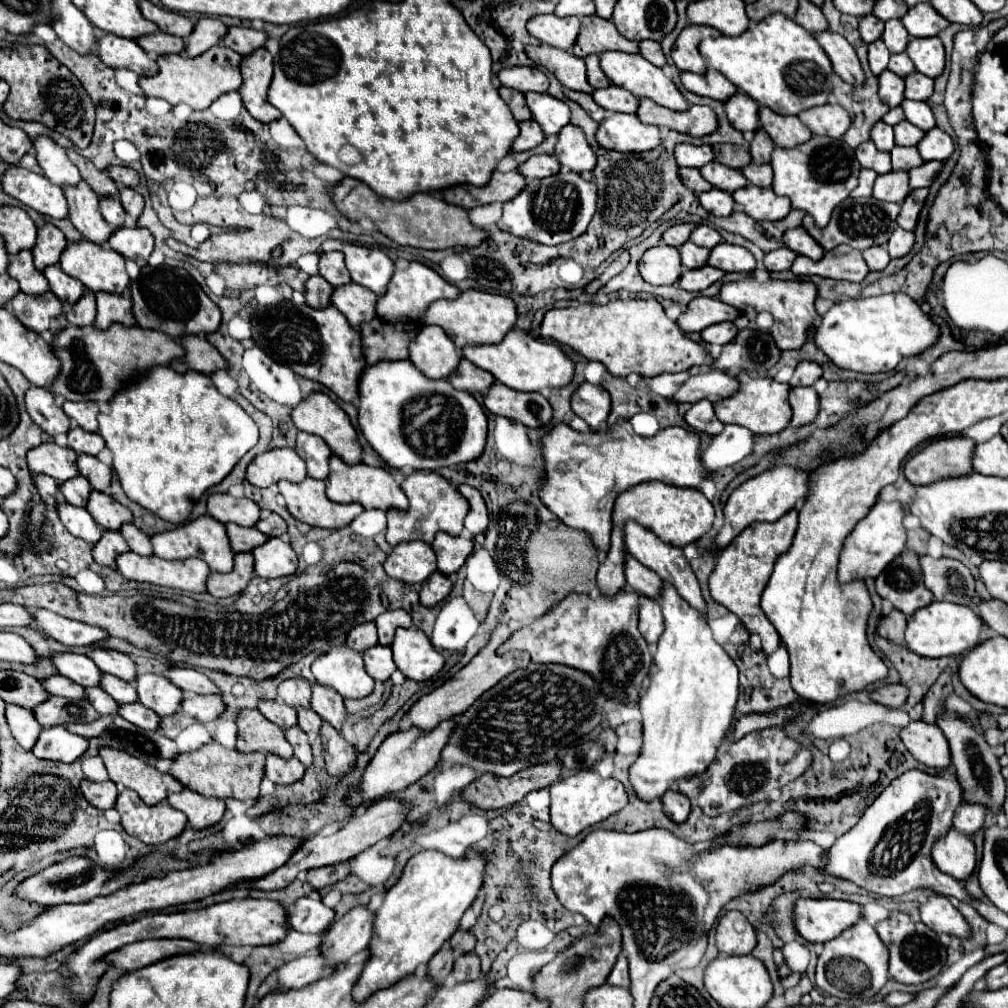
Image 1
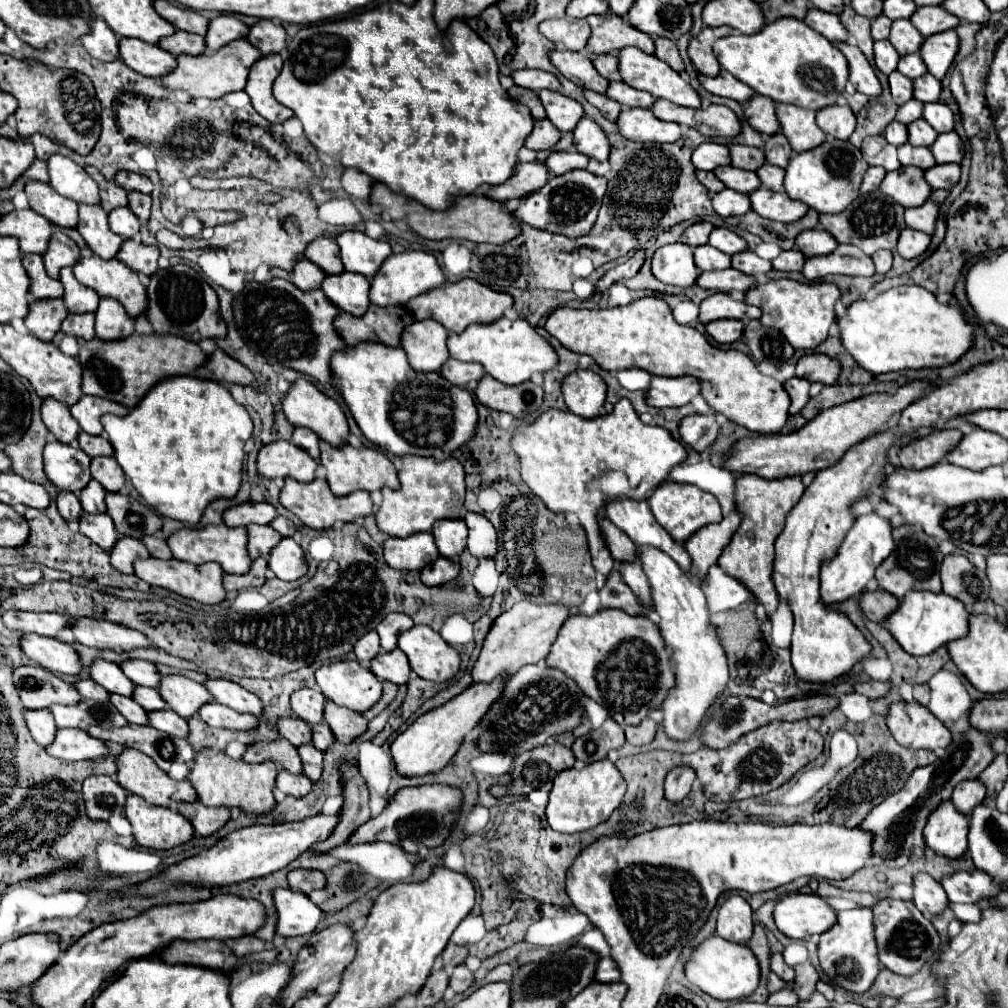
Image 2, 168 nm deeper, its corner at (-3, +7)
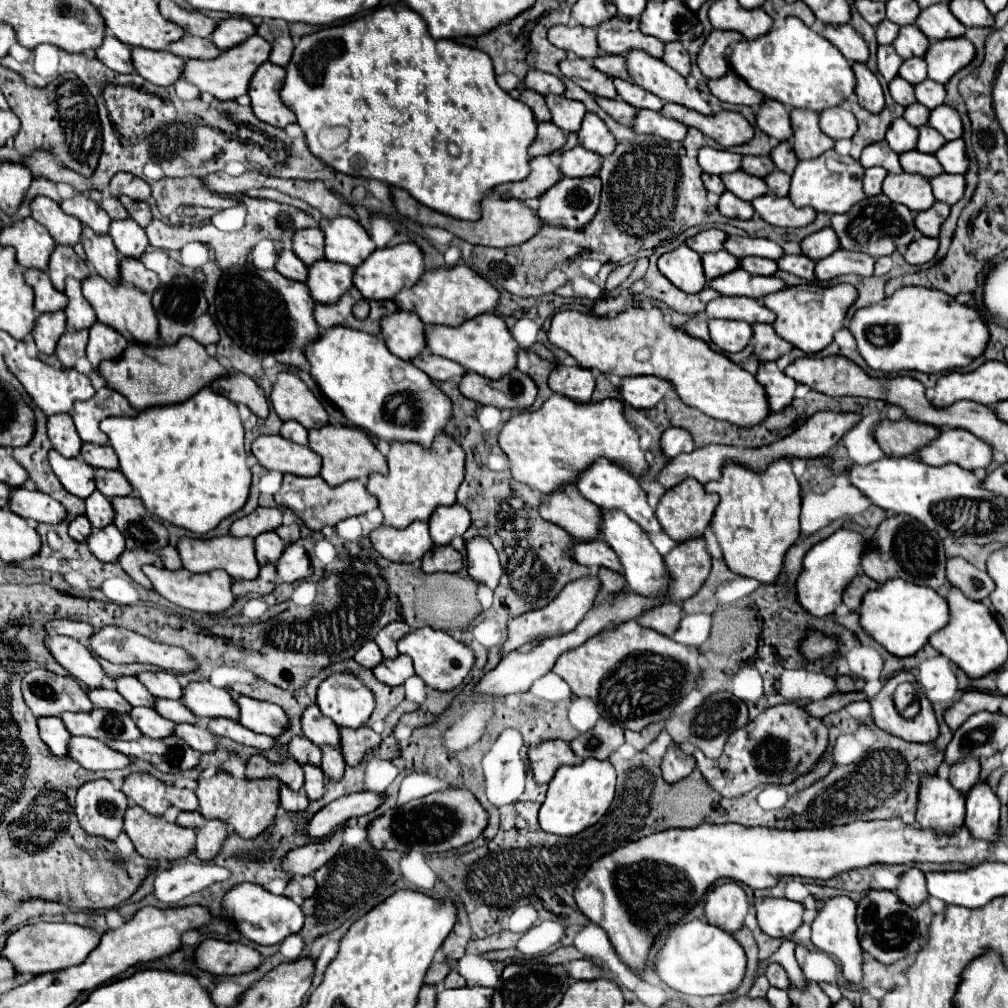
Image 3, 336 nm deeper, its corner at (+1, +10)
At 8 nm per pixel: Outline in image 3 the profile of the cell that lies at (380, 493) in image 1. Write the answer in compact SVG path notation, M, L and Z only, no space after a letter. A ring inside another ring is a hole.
M324 425L320 429L312 429L308 431L308 447L312 451L316 451L322 457L322 471L320 477L330 485L330 487L338 487L348 479L362 479L366 481L370 473L388 473L386 467L386 457L376 449L376 445L370 441L370 437L356 427L348 427L348 425Z

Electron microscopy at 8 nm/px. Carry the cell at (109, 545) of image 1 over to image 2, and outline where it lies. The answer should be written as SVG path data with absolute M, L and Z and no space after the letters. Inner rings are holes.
M118 538L116 546L112 546L110 550L110 564L112 568L116 568L122 574L134 574L132 568L132 560L134 558L148 558L150 552L146 550L146 546L136 540L136 538Z

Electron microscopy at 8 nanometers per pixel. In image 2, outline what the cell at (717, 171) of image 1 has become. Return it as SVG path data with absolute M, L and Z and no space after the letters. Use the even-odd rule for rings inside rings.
M720 166L714 170L714 174L716 174L716 178L720 178L726 184L726 188L732 188L742 194L750 194L756 188L760 188L760 178L756 176L756 172L740 170L734 166Z

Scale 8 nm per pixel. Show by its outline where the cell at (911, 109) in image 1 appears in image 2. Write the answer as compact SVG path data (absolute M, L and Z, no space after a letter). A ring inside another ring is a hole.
M926 102L922 118L936 130L936 132L948 132L954 126L952 110L942 102Z

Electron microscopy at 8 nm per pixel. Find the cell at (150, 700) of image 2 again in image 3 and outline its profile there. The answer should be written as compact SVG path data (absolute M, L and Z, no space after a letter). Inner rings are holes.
M156 699L156 711L174 721L174 723L190 723L196 725L198 719L196 715L192 715L192 711L182 703L182 701L170 701L170 699Z

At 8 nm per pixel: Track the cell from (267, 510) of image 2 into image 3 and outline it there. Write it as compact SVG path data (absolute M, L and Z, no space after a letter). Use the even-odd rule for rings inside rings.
M258 507L252 515L242 517L232 523L230 533L234 537L258 537L266 531L276 531L276 527L282 525L282 511L280 509L266 509Z

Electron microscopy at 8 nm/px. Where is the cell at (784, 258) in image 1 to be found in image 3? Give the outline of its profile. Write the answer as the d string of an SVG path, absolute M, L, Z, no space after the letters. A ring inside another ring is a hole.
M784 255L778 259L778 267L786 273L792 273L796 277L802 277L806 281L816 281L814 277L814 261L808 259L806 255Z

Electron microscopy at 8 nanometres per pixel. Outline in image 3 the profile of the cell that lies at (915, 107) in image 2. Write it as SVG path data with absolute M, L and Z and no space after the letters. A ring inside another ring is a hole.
M912 103L912 105L908 105L906 111L904 111L904 119L906 119L910 125L914 125L914 127L924 127L924 125L928 125L928 115L930 115L930 109L926 109L926 107L920 105L920 103Z

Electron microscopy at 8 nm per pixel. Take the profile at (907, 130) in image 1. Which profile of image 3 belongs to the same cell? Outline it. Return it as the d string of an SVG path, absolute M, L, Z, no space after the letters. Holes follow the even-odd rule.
M930 125L926 127L920 127L920 137L918 137L918 151L920 153L936 153L942 145L946 143L946 139L936 131L932 129Z

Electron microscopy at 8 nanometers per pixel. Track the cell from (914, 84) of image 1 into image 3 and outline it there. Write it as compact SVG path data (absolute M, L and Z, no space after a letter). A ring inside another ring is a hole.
M926 79L922 83L918 83L916 87L916 99L918 103L926 105L928 109L934 109L934 107L940 107L946 99L946 89L942 83L936 83L932 79Z

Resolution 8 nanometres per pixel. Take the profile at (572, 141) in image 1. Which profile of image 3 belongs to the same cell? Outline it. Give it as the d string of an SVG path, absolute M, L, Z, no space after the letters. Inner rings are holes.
M586 113L578 139L580 139L580 145L584 145L586 149L602 157L610 155L616 149L616 139L610 135L606 123L594 113Z

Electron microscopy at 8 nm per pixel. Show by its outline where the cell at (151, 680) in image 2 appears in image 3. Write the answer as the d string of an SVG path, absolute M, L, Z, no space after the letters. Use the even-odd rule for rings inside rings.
M158 671L158 673L140 673L138 675L140 683L144 683L148 687L148 691L154 697L162 697L162 699L182 699L182 685L178 681L178 677L174 673L168 671Z

